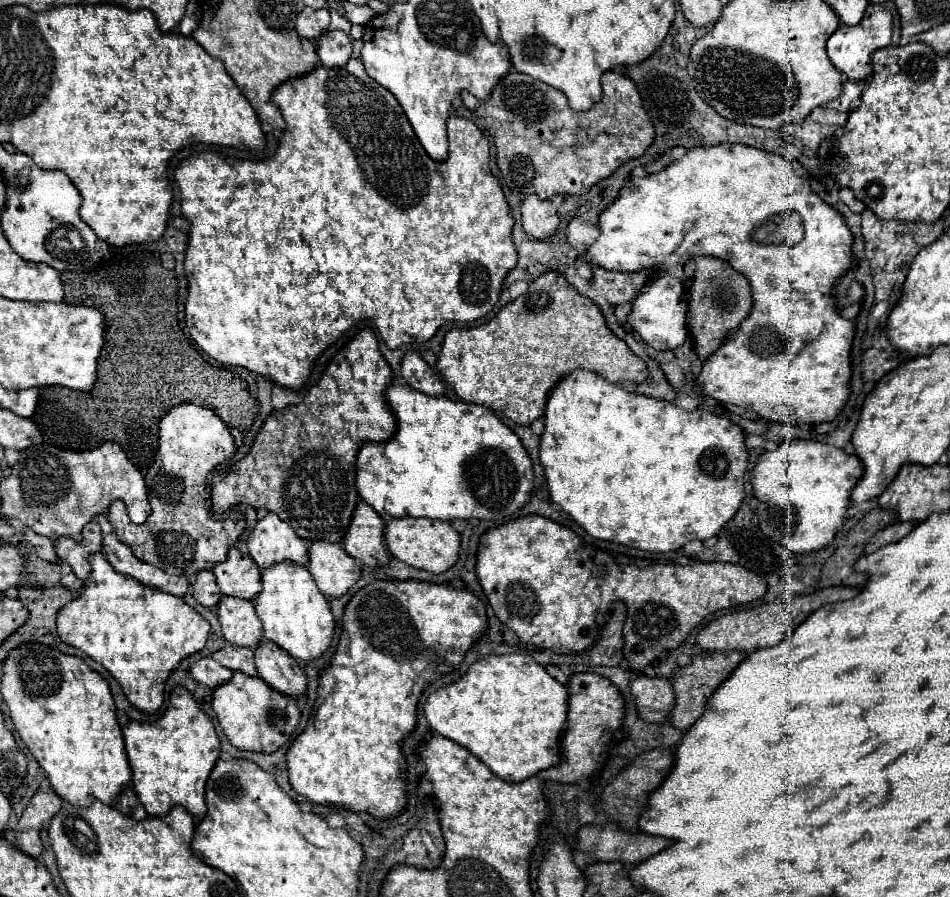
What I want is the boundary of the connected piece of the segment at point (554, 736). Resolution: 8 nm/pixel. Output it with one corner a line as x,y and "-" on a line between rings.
519,653
489,655
485,659
475,661
469,667
467,675
463,675
457,683
431,693
425,703
425,717
433,731
469,749
499,779
519,783
559,763
561,759
559,739
563,735
565,721
567,721
567,699
569,699
567,687
555,681
545,671
545,667
539,665
533,657
519,655

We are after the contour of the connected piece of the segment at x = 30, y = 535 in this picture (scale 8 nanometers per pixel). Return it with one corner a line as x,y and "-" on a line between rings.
25,529
25,539
35,547
37,555
49,563
59,563
59,557
55,553
55,547
53,547
53,541
47,539
47,537
39,537
35,535
31,529

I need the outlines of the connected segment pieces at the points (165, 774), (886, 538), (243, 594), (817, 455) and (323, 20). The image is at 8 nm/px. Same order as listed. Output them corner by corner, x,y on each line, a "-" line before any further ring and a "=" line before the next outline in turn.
175,687
171,691
167,711
163,713
161,719
157,719
153,723
133,723
131,721
127,727
123,727
123,735
125,735
125,749
127,749
129,765
133,771
133,789
139,795
141,803
145,805
147,813
151,817
161,817
161,815
165,817
175,805
183,805
193,817
197,815
197,819
203,819
207,813
205,785
207,785
209,773
213,771
215,763
221,757
221,741
215,733
213,721
209,719
207,713
203,713
197,707
197,703
189,695
189,691
183,687
=
903,521
903,523
895,523
895,525
891,525
891,527
879,531
879,533
869,541
869,545
865,547
865,553
869,555
869,553
881,549
883,545
901,541
903,537
907,537
907,535
913,531
913,527
915,527
917,523
919,523
919,521
=
235,547
229,551
225,563
213,567
213,573
223,595
253,601
261,593
261,571
257,563
=
789,441
783,443
777,451
767,451
759,457
755,469
751,471
753,491
759,499
759,527
761,531
785,545
795,553
811,553
833,543
833,537
839,533
843,523
847,521
847,509
851,505
851,491
863,475
863,463
857,455
849,455
843,449
831,447
827,443
817,441
=
305,7
297,15
295,29
299,31
303,39
319,39
327,31
327,27
329,27
329,9
315,11
315,9

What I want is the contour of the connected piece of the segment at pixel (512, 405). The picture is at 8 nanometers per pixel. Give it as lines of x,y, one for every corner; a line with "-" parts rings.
549,271
535,279
525,295
505,305
487,325
473,329
451,329
445,335
443,349
437,361
441,379
451,385
463,401
485,405
497,413
505,413
519,425
531,425
535,419
543,417
551,389
567,373
579,367
595,371
611,383
643,383
649,377
647,365
627,347
625,341
611,333
599,307
589,297
577,293
569,285
565,275
557,271

